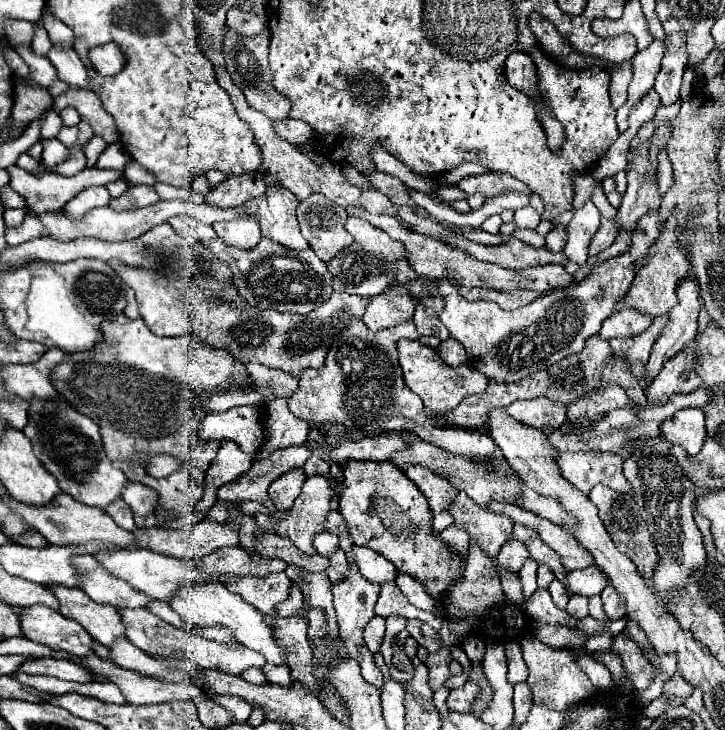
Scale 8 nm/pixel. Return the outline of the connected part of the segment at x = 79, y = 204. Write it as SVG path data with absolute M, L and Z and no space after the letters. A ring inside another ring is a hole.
M105 186L83 190L71 202L65 204L65 216L71 220L81 220L89 210L93 210L97 206L107 206L109 200L111 200L111 196L107 194Z

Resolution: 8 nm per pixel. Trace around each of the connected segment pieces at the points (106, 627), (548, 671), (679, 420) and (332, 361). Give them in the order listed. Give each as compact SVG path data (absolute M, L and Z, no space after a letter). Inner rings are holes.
M51 586L49 590L57 594L57 600L61 604L59 612L85 626L85 630L89 630L89 634L105 648L111 648L115 638L125 636L121 614L111 606L95 604L83 590L65 590L65 586Z
M523 636L519 642L523 648L525 664L529 668L527 684L533 692L535 702L545 704L555 710L563 710L565 706L573 706L573 704L579 704L581 700L589 700L597 692L597 688L591 684L587 674L579 668L577 656L573 652L553 650L553 648L545 646L543 642L539 642L535 636Z
M679 410L671 420L665 420L661 424L663 436L683 446L691 456L697 456L705 438L705 412L703 410Z
M351 318L349 324L343 328L341 336L331 344L331 352L327 352L325 366L312 372L303 370L303 376L299 378L299 388L289 398L289 410L293 410L293 414L305 418L311 424L339 422L347 428L377 434L415 434L421 440L435 444L451 454L463 454L469 456L473 462L487 464L491 466L491 470L495 470L499 464L507 464L507 468L511 470L507 460L495 458L497 444L493 442L493 438L489 438L489 434L465 428L439 426L431 416L427 416L423 400L405 386L403 372L397 362L399 338L419 340L421 332L415 328L413 320L407 320L373 334L361 318ZM341 364L353 364L351 374L345 374Z

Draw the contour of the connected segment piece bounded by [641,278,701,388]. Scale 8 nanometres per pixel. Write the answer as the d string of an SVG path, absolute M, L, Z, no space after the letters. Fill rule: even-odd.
M689 278L689 282L681 282L677 288L679 304L669 310L669 326L665 326L665 334L657 340L657 346L653 346L653 354L649 356L649 362L643 366L643 386L647 388L655 376L657 370L663 368L663 364L673 358L687 342L691 342L697 334L697 316L701 310L699 302L699 286Z

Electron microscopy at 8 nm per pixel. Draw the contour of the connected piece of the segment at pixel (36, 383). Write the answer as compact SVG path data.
M47 350L35 364L27 366L7 366L1 374L5 378L7 390L19 394L21 398L55 398L55 390L51 384L51 374L57 364L65 362L65 354L61 350Z

